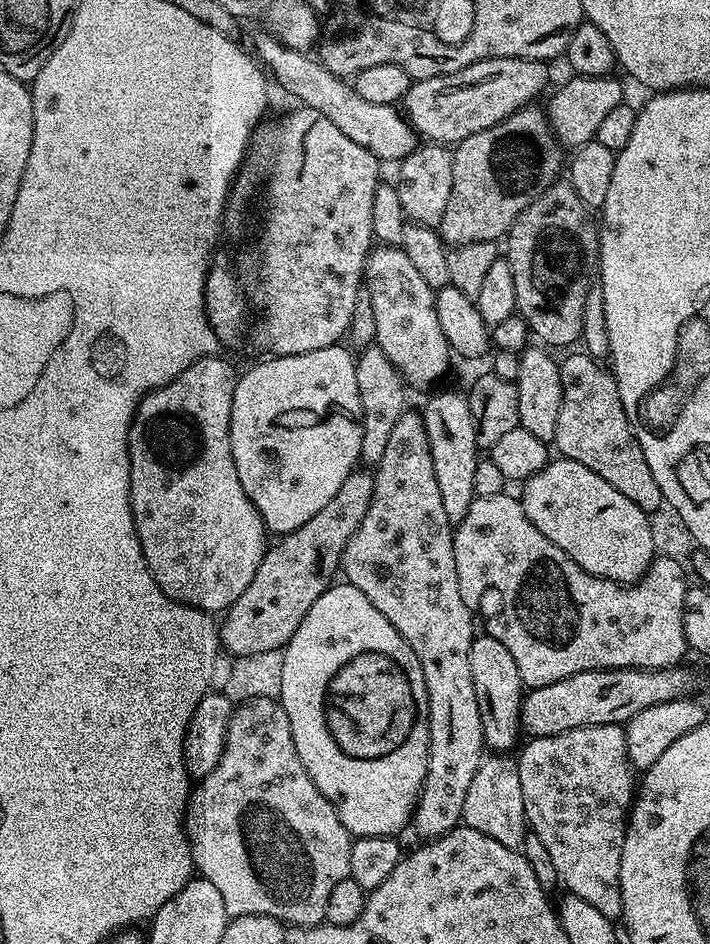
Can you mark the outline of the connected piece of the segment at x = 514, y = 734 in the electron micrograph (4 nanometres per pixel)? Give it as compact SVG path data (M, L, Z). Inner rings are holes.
M480 634L473 639L470 646L470 678L474 678L474 694L478 694L478 714L482 714L485 745L496 754L511 753L511 748L517 747L516 739L522 736L520 708L524 704L526 689L518 674L518 665L498 638Z

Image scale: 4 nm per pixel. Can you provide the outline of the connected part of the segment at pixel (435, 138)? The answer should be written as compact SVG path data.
M486 58L482 62L466 66L466 70L458 70L458 74L413 82L404 95L402 111L408 123L415 129L417 137L434 144L455 146L470 138L470 134L478 134L478 130L490 130L490 126L510 118L510 114L514 114L519 108L529 107L535 101L532 99L548 84L548 68L549 65L543 60Z

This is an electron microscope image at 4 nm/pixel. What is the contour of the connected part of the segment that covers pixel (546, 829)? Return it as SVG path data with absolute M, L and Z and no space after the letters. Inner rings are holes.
M603 724L602 726L582 726L578 730L566 730L566 734L554 734L553 736L533 736L527 741L529 744L524 749L519 749L520 756L516 760L518 766L518 778L522 782L522 802L526 810L526 818L531 832L538 834L538 839L546 846L550 859L554 862L557 881L565 884L567 891L573 896L590 902L600 913L606 914L613 922L619 921L624 915L622 910L622 890L620 889L620 847L624 841L624 832L628 828L628 813L631 812L634 803L634 769L628 751L626 750L626 734L624 728L618 724Z

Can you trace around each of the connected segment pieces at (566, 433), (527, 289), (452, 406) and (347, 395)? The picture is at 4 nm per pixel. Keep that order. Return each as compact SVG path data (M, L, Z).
M577 350L573 356L559 361L562 378L562 410L558 410L558 430L554 441L561 457L565 460L582 462L582 466L590 466L594 474L602 474L614 490L626 494L634 506L643 512L655 514L659 508L665 507L662 490L658 490L658 482L654 482L654 474L650 474L650 466L646 466L646 454L642 454L642 446L630 426L630 418L626 418L626 410L622 406L622 398L618 394L618 382L611 371L601 361L595 360L583 350Z
M557 182L544 191L534 203L520 212L509 230L506 259L514 274L516 312L528 323L528 331L545 345L572 344L582 334L582 314L586 311L586 294L594 287L600 263L600 229L593 209L587 208L574 194L571 184Z
M433 391L422 407L424 425L434 458L434 478L438 478L438 490L442 494L442 507L453 526L460 524L470 510L474 494L474 466L478 459L476 443L476 419L468 405L468 397L461 392Z
M338 343L326 346L322 350L310 350L310 354L264 358L261 364L254 365L249 372L239 373L230 414L230 446L234 454L234 466L238 470L238 482L242 482L242 490L246 490L250 502L254 502L254 506L262 514L265 529L269 533L287 534L306 526L306 522L310 522L310 518L314 518L314 514L318 514L318 510L322 510L322 506L326 506L326 502L330 502L330 498L338 494L342 482L346 482L346 478L361 463L362 398L358 398L357 357L344 347L343 343Z

